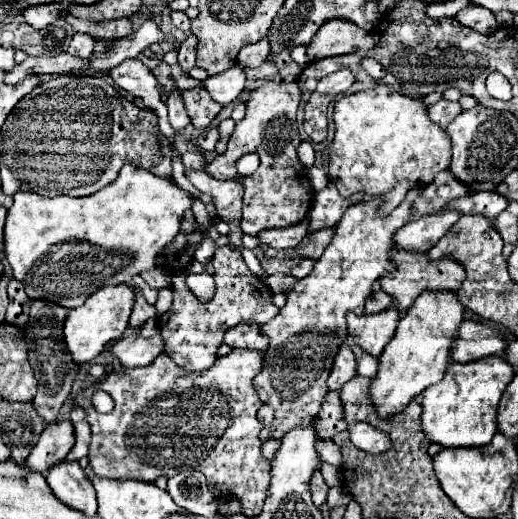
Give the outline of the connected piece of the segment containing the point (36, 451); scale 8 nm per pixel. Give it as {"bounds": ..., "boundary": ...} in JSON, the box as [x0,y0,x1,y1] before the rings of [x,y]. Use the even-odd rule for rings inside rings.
{"bounds":[25,421,75,475],"boundary":[[[69,421],[53,423],[45,427],[45,431],[39,435],[39,441],[35,443],[29,457],[25,459],[25,467],[45,475],[53,465],[65,459],[73,443],[75,443],[73,425]]]}

